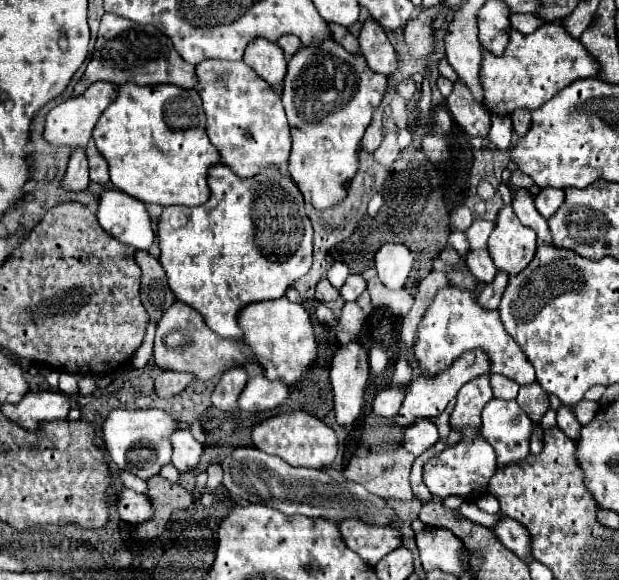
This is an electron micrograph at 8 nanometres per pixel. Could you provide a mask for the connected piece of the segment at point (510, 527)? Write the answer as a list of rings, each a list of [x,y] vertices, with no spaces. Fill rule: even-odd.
[[[505,517],[503,521],[499,521],[493,527],[495,535],[499,537],[499,541],[513,551],[519,559],[529,559],[531,557],[531,535],[529,529],[509,517]]]

